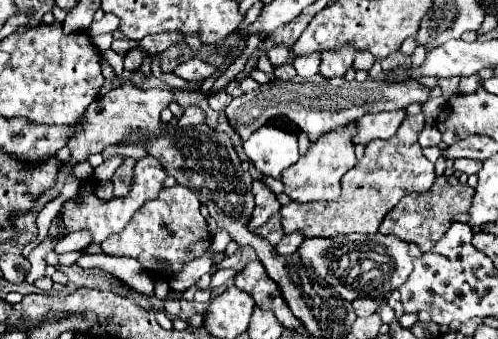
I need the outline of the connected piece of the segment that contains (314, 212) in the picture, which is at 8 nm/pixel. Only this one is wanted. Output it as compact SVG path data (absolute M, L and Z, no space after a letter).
M412 115L402 121L394 137L374 139L366 145L364 157L342 177L342 195L336 201L298 203L298 217L282 217L284 233L300 231L310 237L338 237L348 233L376 233L384 215L408 193L424 193L432 187L436 173L418 145L418 133L424 127L424 115Z

